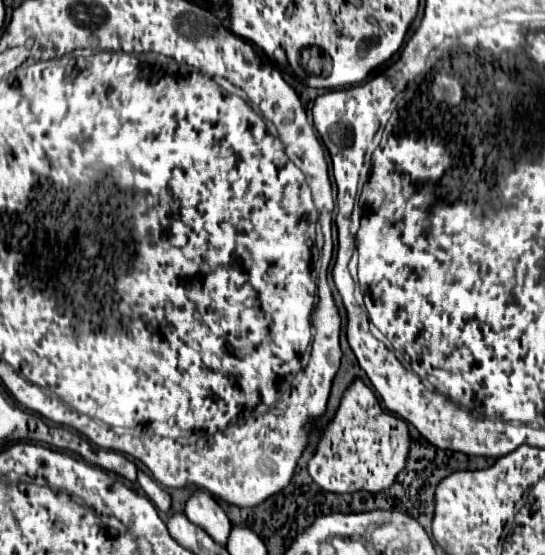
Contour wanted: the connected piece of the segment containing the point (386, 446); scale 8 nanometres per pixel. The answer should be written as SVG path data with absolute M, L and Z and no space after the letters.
M355 379L345 389L335 417L319 433L317 449L307 463L307 473L329 493L355 493L363 489L379 493L389 489L399 471L407 467L409 443L407 423L385 411L373 389L369 389L361 379Z

